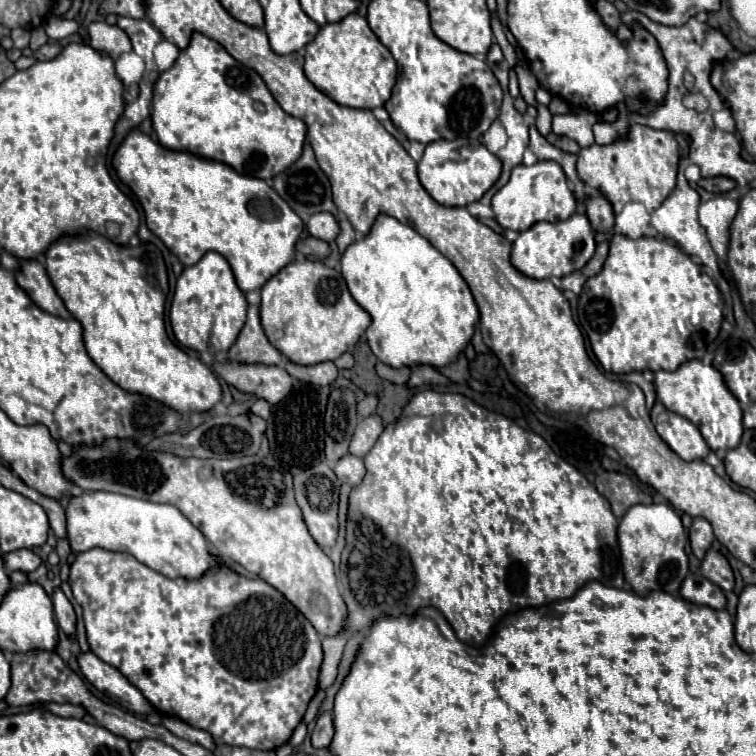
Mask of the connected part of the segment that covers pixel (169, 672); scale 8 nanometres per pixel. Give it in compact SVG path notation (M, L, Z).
M93 548L87 552L77 554L75 562L71 564L71 574L69 574L69 586L73 590L75 600L83 608L83 620L87 628L87 640L91 646L91 652L99 656L103 662L109 666L115 666L133 686L137 686L143 696L153 704L153 708L161 714L175 716L195 728L211 732L215 744L231 744L231 746L245 746L245 748L257 748L257 750L275 750L283 746L297 724L301 722L309 700L317 692L317 676L319 668L323 662L323 646L321 646L321 636L317 630L311 626L311 622L281 594L277 592L271 584L267 584L261 578L245 578L245 576L235 576L231 568L225 564L219 566L217 570L211 570L203 574L199 580L185 580L185 578L165 578L163 574L151 570L149 566L141 564L135 560L131 554L125 552L107 552L101 548Z

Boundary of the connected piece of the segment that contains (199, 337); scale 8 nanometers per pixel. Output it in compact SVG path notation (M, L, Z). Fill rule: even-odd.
M207 252L195 266L185 268L179 276L169 320L175 338L181 340L183 346L197 352L217 354L229 350L229 346L235 342L245 324L245 314L245 294L237 288L229 262L219 252Z

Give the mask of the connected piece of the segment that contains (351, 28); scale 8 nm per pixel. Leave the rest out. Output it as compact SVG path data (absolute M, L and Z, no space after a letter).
M349 14L341 22L325 24L317 38L307 46L305 76L333 102L347 108L373 110L385 106L391 96L397 78L397 64L391 52L371 32L367 20L359 14Z

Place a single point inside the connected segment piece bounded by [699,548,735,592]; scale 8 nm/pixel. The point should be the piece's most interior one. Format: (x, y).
(714, 567)

